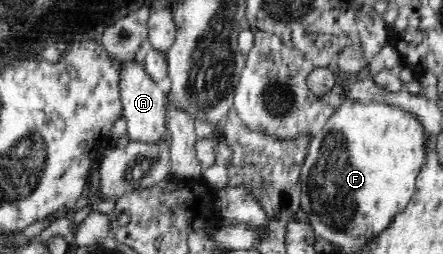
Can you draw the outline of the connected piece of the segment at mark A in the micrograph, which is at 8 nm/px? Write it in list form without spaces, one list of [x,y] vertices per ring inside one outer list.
[[[130,60],[130,62],[120,65],[122,65],[120,96],[130,141],[152,145],[156,149],[169,147],[171,134],[168,130],[167,108],[165,107],[167,94],[160,89],[149,74],[146,74],[143,65],[138,64],[136,60]]]

